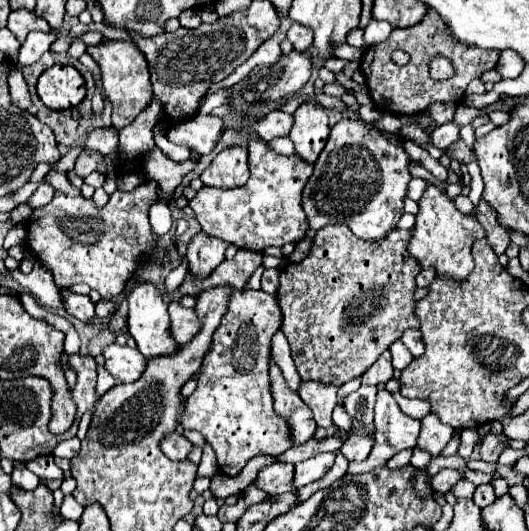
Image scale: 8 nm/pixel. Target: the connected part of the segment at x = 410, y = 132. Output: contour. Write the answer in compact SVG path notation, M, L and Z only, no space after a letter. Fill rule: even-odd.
M405 126L403 128L403 132L399 132L397 136L401 136L403 140L413 140L413 142L417 142L421 148L425 148L433 158L441 158L443 156L443 150L441 148L435 148L433 144L431 144L431 138L419 128L419 126Z

